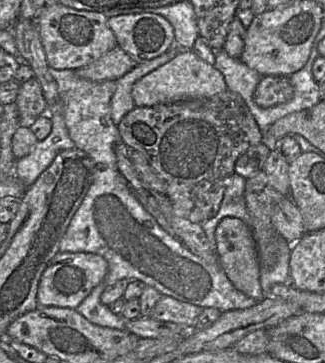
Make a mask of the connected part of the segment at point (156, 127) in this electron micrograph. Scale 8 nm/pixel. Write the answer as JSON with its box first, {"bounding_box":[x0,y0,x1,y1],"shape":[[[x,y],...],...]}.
{"bounding_box":[117,89,266,224],"shape":[[[228,89],[210,98],[135,106],[117,125],[121,141],[129,149],[140,152],[166,185],[166,196],[174,212],[191,222],[201,224],[214,217],[220,207],[227,185],[240,155],[250,147],[266,142],[242,97]]]}

